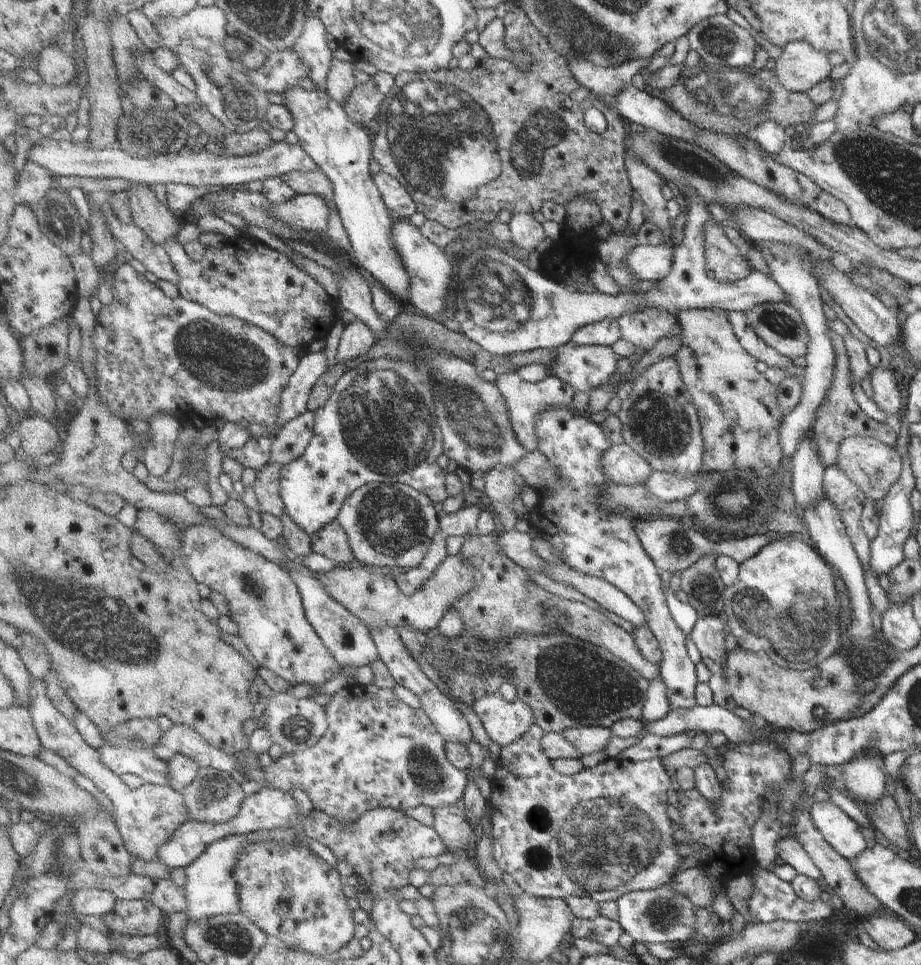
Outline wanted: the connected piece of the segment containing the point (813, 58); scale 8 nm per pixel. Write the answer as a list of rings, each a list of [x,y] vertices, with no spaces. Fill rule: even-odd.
[[[803,40],[784,44],[774,62],[777,82],[791,92],[806,92],[817,82],[825,80],[831,70],[827,54],[815,50]]]

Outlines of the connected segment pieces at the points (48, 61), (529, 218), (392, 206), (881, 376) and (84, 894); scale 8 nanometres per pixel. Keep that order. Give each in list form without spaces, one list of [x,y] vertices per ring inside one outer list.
[[[45,48],[38,56],[36,71],[44,82],[52,85],[65,86],[77,79],[78,66],[75,57],[69,56],[61,48]]]
[[[519,212],[513,215],[509,225],[513,240],[527,252],[537,250],[537,246],[547,238],[543,225],[535,220],[531,212]]]
[[[383,171],[374,174],[373,180],[376,181],[389,210],[393,210],[405,218],[411,218],[415,212],[418,212],[415,199],[400,180]]]
[[[885,363],[879,364],[871,370],[868,379],[873,392],[871,400],[877,409],[881,410],[887,418],[893,414],[897,415],[901,406],[901,398],[890,368]]]
[[[79,887],[73,896],[73,912],[80,915],[109,916],[120,900],[113,892],[101,889],[83,889]]]

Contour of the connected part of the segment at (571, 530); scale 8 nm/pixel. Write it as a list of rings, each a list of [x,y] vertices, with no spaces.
[[[573,408],[545,410],[537,418],[536,429],[540,440],[538,449],[557,468],[559,478],[549,490],[537,492],[540,498],[530,516],[529,528],[561,552],[567,566],[613,584],[645,612],[648,627],[657,636],[663,652],[661,676],[667,686],[671,710],[695,708],[696,664],[687,654],[685,634],[675,624],[667,608],[659,576],[661,570],[641,544],[640,533],[637,532],[639,518],[631,510],[617,512],[604,502],[605,492],[609,492],[608,488],[613,484],[604,464],[605,452],[613,448],[609,434],[601,423],[592,422],[587,412],[577,412]]]

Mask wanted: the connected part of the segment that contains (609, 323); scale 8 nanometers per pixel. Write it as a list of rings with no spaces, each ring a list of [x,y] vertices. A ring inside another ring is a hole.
[[[607,318],[607,320],[580,328],[570,342],[581,344],[581,346],[603,345],[612,347],[621,339],[623,339],[623,332],[619,328],[619,320],[617,318]]]

